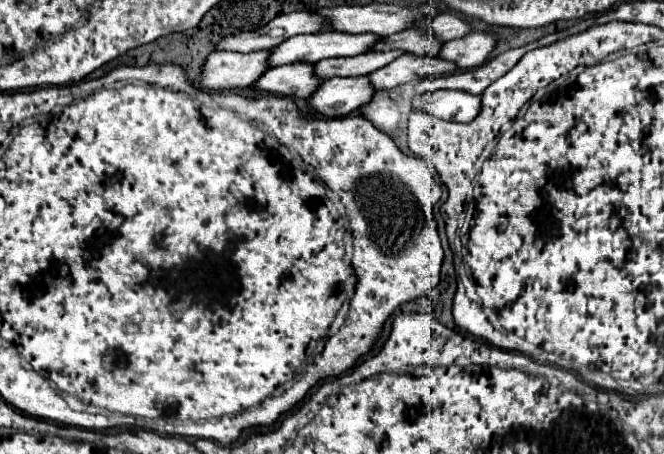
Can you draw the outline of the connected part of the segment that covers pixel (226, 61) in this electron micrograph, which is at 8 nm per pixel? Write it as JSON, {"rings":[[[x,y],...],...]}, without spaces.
{"rings":[[[258,50],[258,52],[248,52],[248,54],[240,54],[240,52],[214,52],[210,54],[210,58],[206,60],[204,68],[202,68],[202,86],[208,90],[232,90],[232,88],[246,88],[252,86],[266,70],[268,70],[268,58],[270,58],[270,50]]]}

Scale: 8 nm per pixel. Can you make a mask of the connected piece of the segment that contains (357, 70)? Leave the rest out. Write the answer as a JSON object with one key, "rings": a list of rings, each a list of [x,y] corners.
{"rings":[[[388,50],[388,52],[366,52],[360,56],[350,56],[350,58],[330,58],[326,62],[316,64],[316,74],[318,78],[326,80],[332,76],[362,76],[362,74],[372,74],[378,68],[384,68],[398,56],[402,56],[404,50]]]}

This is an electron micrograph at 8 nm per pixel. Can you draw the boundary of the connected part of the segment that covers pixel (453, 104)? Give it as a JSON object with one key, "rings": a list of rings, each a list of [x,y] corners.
{"rings":[[[438,90],[414,98],[414,106],[428,110],[436,118],[450,122],[472,122],[482,110],[482,96],[462,90]]]}

